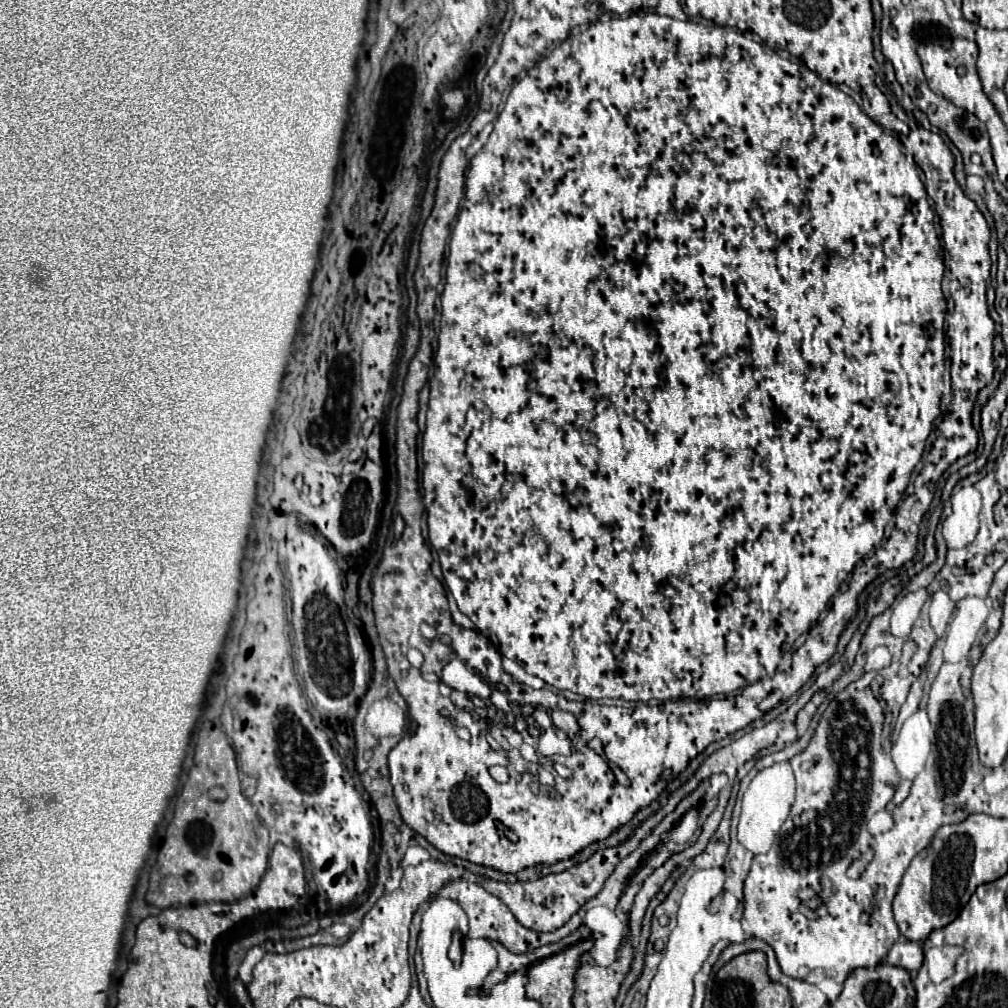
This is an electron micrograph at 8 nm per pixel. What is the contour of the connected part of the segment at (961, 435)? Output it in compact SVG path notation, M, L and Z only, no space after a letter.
M921 126L910 130L907 135L907 149L914 155L914 160L927 177L927 193L935 201L935 211L941 219L943 227L943 241L947 253L947 267L953 277L951 287L951 323L949 323L949 345L951 345L951 399L943 421L937 429L937 438L931 450L926 455L927 465L915 479L915 493L901 501L901 509L897 509L897 523L895 531L891 533L887 545L881 551L873 551L873 567L857 569L857 583L851 583L845 593L837 593L833 597L833 605L827 609L825 619L813 627L813 633L807 637L805 647L799 647L793 659L817 659L817 665L825 663L833 657L837 649L837 641L845 631L847 623L857 615L857 597L859 593L881 573L889 569L901 567L905 561L911 561L917 551L917 537L921 519L927 513L934 497L935 483L959 457L975 452L978 446L978 432L972 424L972 410L978 392L993 379L995 363L991 355L991 343L995 337L995 323L989 317L987 309L987 281L991 271L991 257L989 257L989 225L975 203L965 197L963 189L955 181L953 165L955 155L945 145L942 138Z

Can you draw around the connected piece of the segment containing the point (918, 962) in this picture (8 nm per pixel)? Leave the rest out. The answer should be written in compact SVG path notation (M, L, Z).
M899 939L887 955L887 963L893 967L903 967L905 971L919 971L923 965L923 947L919 943Z

